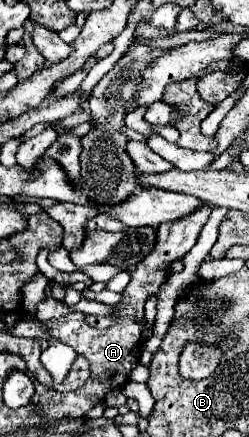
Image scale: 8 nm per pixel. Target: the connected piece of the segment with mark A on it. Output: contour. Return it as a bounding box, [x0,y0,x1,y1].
[32,205,212,421]

